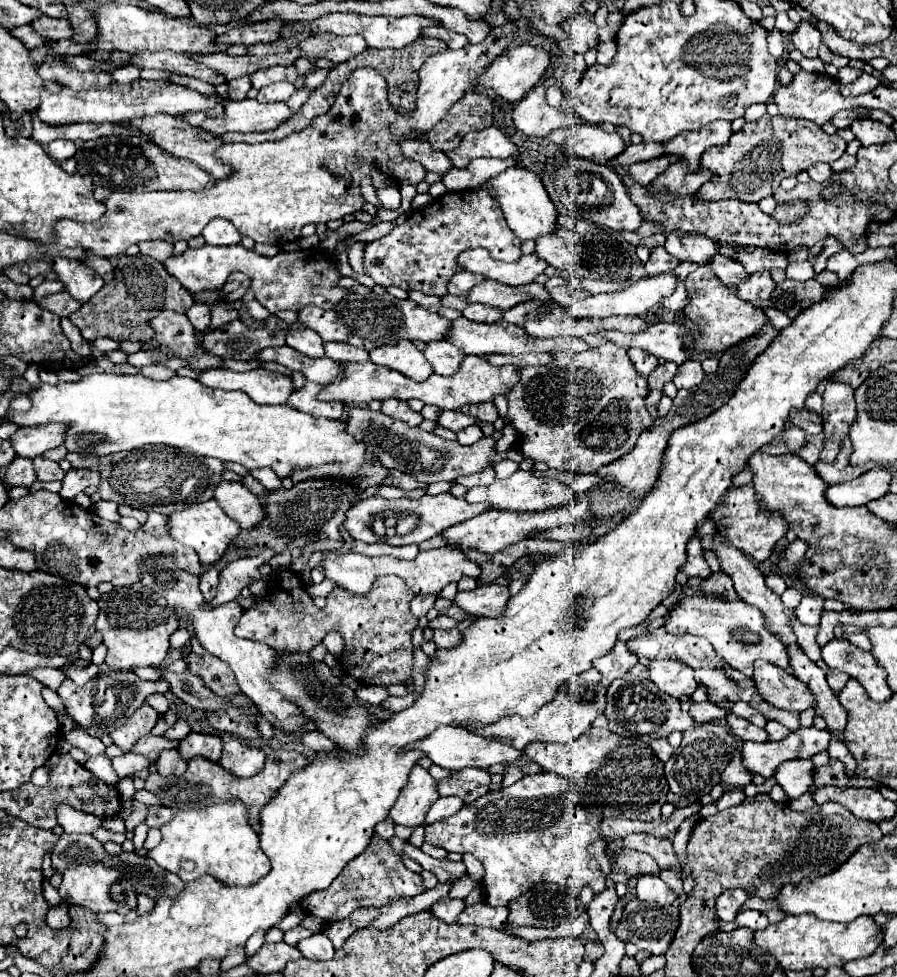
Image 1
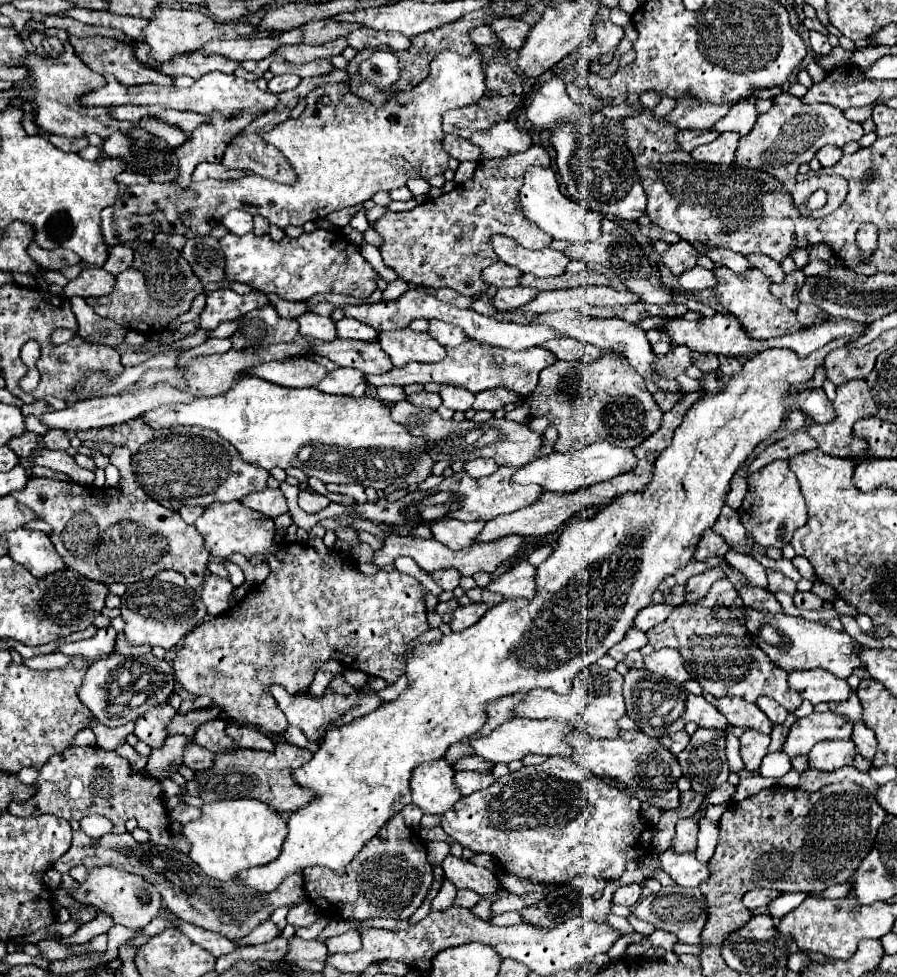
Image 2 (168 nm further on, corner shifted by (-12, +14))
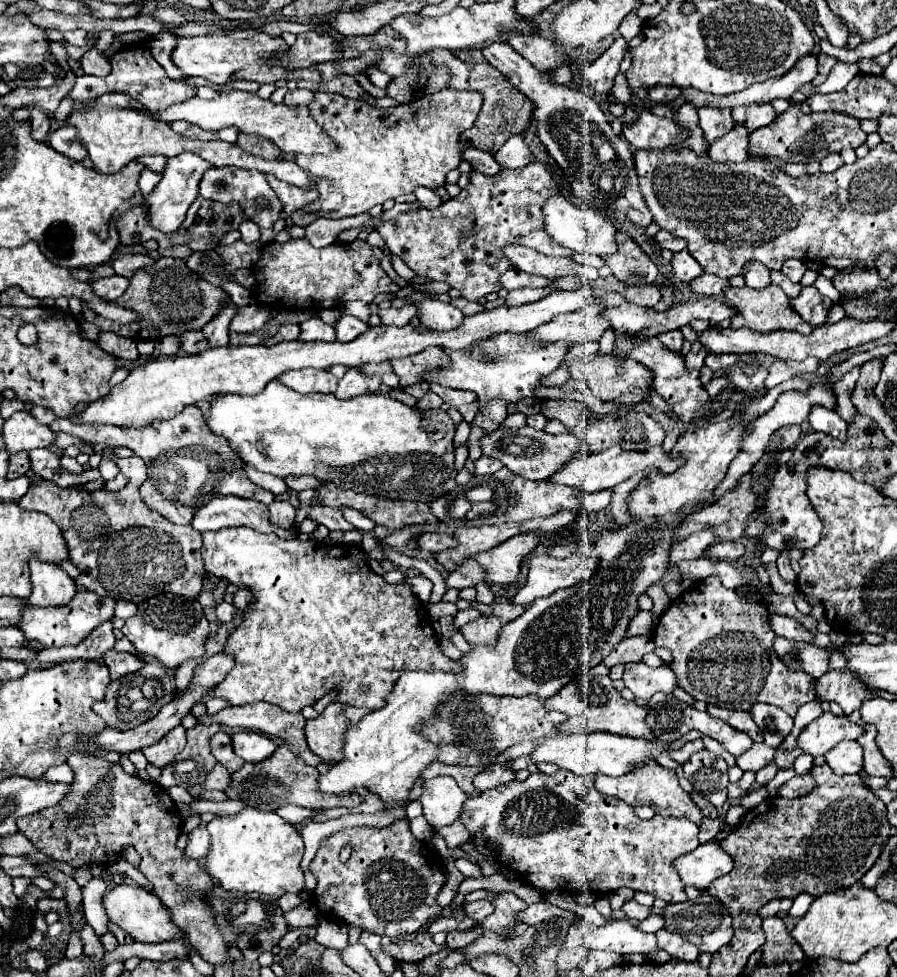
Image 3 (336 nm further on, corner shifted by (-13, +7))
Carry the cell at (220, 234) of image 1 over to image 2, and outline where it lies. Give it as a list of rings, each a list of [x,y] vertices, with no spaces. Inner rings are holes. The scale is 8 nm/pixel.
[[[229,210],[229,214],[221,218],[221,224],[237,236],[253,232],[253,216],[247,210]]]

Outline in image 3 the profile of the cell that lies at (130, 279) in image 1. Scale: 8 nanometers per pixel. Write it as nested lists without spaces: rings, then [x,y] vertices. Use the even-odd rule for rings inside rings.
[[[160,257],[154,265],[140,269],[132,279],[126,293],[116,301],[118,305],[124,305],[126,309],[132,309],[140,315],[138,323],[120,325],[112,323],[104,317],[98,317],[90,313],[86,305],[82,305],[82,317],[90,323],[96,323],[102,331],[112,331],[122,337],[130,339],[162,339],[168,335],[178,335],[184,331],[200,331],[208,321],[212,321],[218,315],[218,309],[230,301],[228,293],[214,287],[206,279],[194,275],[182,259],[174,257]]]

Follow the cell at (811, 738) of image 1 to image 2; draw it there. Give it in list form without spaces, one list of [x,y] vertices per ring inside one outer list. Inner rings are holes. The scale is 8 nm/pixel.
[[[813,712],[807,718],[799,718],[783,744],[783,752],[789,758],[809,754],[813,744],[821,740],[849,740],[851,736],[851,722],[835,712]]]

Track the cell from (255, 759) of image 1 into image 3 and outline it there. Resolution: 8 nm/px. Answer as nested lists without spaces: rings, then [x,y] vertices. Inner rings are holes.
[[[236,731],[232,735],[234,753],[240,755],[246,763],[260,763],[276,751],[276,743],[256,731]]]

